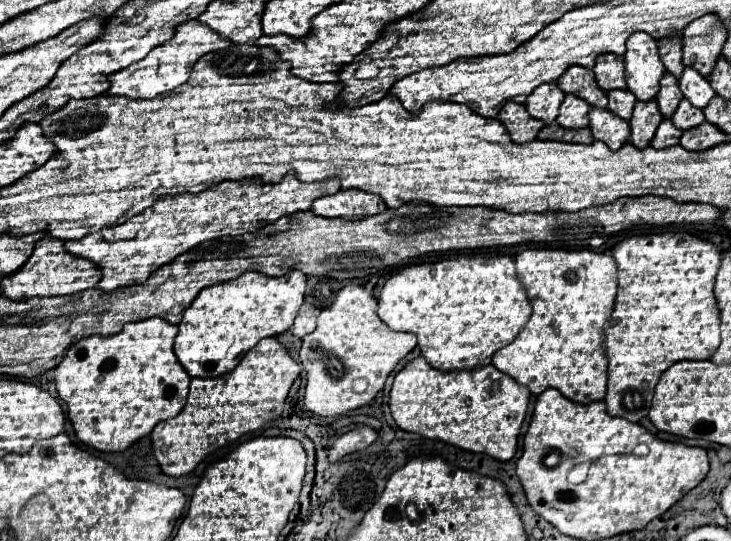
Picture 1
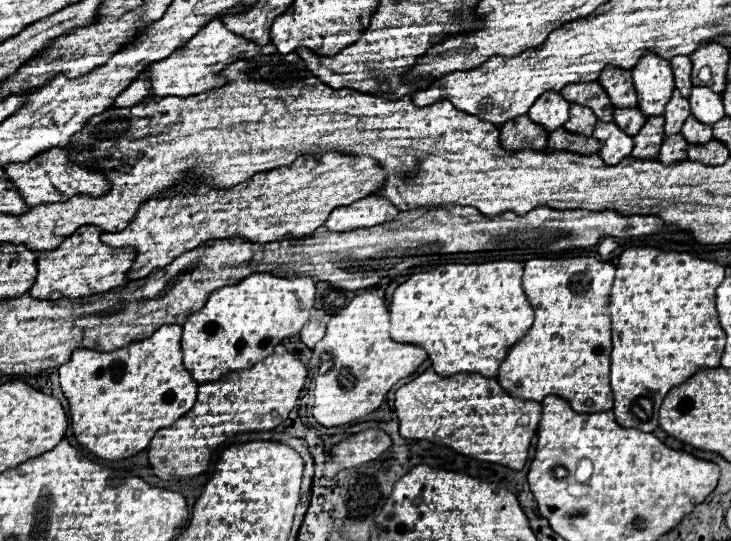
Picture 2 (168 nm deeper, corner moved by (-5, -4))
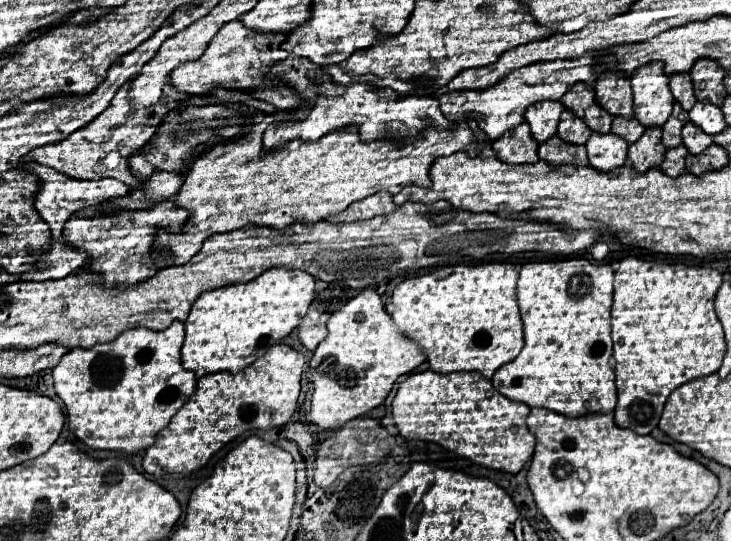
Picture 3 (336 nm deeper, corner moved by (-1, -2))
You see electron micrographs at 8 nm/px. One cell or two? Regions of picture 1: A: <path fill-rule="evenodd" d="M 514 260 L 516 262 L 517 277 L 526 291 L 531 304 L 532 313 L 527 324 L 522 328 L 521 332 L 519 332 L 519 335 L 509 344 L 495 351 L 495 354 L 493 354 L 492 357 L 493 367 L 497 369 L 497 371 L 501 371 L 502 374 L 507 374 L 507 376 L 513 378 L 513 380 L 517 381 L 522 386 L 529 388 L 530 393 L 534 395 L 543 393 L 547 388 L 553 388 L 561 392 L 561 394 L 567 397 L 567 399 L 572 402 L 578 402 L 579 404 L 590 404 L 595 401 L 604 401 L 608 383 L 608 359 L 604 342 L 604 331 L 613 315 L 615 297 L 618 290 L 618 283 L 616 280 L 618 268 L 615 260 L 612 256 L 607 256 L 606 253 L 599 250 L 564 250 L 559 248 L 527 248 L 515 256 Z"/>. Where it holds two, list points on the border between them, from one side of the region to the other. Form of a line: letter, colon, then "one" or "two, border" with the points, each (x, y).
A: one

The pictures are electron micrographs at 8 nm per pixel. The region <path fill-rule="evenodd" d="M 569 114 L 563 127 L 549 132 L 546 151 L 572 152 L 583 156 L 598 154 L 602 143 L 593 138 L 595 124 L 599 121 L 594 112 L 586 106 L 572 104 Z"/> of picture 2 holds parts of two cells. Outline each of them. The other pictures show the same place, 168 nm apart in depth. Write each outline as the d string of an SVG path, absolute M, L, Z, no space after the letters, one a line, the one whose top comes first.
M572 104L569 110L570 117L564 124L564 129L571 134L579 134L579 136L593 137L595 124L598 118L594 112L586 106Z
M560 127L554 130L554 132L549 132L546 151L564 151L582 154L583 156L591 156L598 154L601 146L602 143L598 142L596 138L571 134L564 127Z

